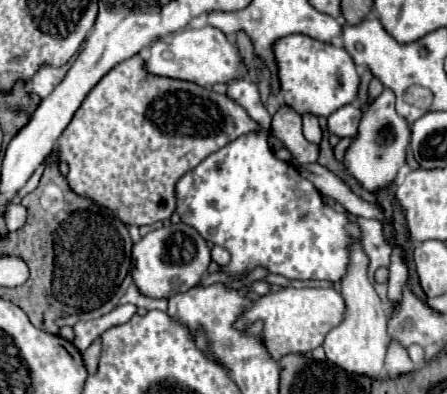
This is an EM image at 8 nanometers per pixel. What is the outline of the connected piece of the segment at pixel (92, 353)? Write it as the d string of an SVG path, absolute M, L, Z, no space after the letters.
M97 339L87 351L83 351L83 361L85 361L89 373L95 373L95 371L97 371L97 361L99 361L99 351L101 351L101 347L95 347L95 345L99 345L99 339Z

